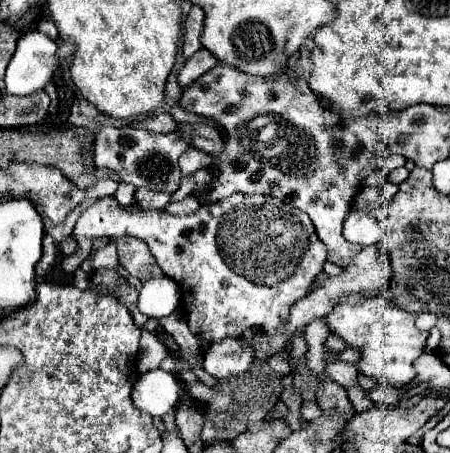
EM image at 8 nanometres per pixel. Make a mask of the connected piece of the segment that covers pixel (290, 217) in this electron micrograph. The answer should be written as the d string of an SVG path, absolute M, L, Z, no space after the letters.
M233 193L223 201L201 205L195 213L183 217L157 209L125 211L113 197L103 197L81 213L71 237L81 241L119 237L119 233L143 239L161 271L181 287L183 315L205 349L223 337L243 337L245 329L259 329L263 335L273 337L285 325L291 305L309 293L311 283L327 261L327 247L317 237L309 215L269 195Z

